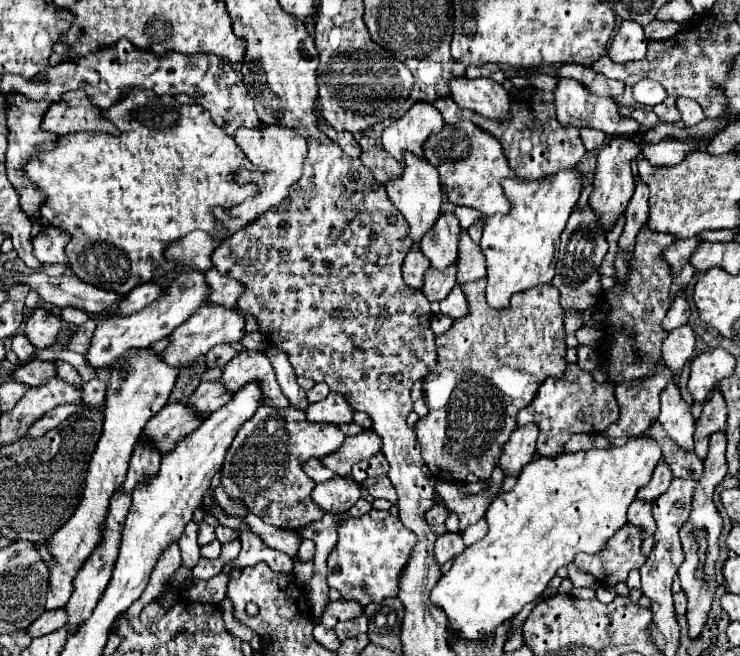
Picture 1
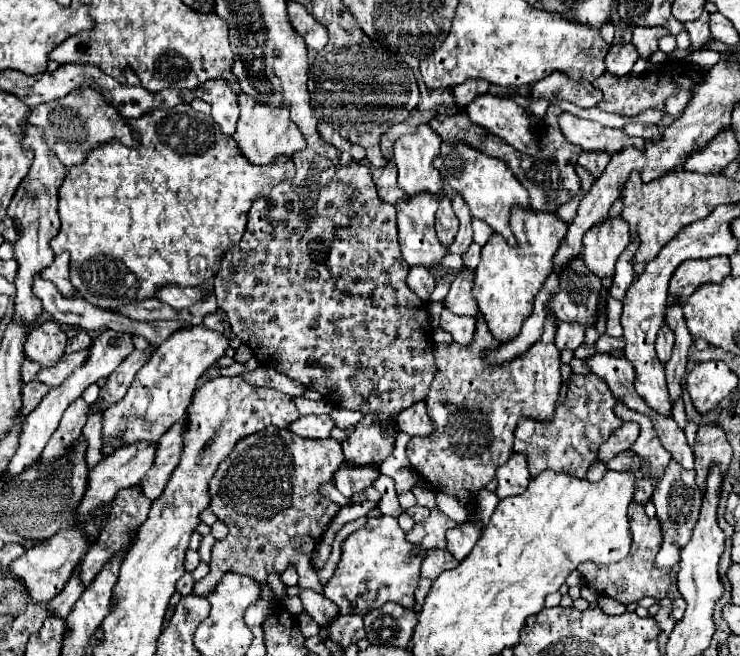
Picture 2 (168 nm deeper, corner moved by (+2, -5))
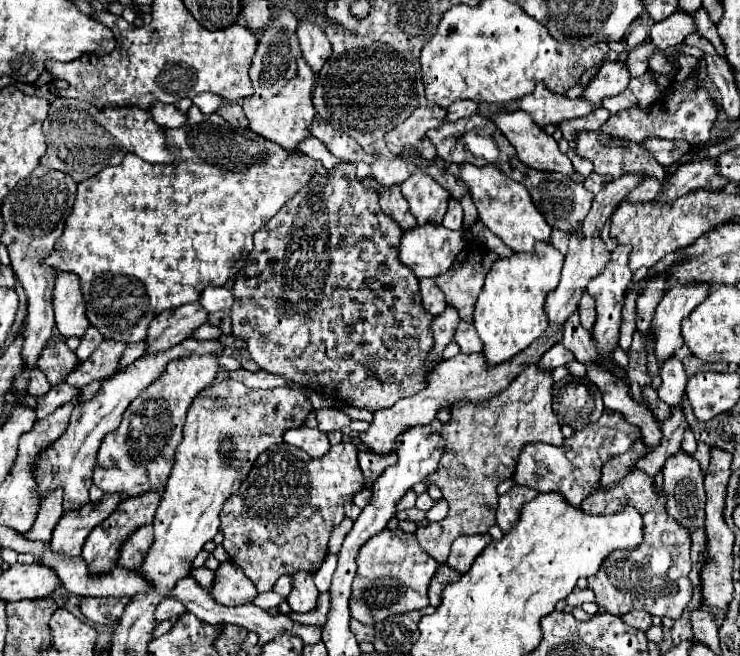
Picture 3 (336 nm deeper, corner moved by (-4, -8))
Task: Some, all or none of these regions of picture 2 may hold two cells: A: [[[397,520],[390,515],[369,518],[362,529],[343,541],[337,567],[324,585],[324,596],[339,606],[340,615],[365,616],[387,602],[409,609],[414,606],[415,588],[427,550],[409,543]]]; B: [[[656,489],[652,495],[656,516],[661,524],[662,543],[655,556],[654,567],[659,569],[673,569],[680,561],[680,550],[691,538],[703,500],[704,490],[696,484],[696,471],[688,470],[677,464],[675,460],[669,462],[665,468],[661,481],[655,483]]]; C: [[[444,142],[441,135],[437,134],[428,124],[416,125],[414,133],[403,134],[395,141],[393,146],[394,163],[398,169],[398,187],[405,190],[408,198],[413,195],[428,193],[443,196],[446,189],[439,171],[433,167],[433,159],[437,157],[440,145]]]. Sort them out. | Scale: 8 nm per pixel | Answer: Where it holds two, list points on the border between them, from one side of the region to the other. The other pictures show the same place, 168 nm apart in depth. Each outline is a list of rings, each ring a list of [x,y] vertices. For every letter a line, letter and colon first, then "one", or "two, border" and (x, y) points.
A: one
B: one
C: one

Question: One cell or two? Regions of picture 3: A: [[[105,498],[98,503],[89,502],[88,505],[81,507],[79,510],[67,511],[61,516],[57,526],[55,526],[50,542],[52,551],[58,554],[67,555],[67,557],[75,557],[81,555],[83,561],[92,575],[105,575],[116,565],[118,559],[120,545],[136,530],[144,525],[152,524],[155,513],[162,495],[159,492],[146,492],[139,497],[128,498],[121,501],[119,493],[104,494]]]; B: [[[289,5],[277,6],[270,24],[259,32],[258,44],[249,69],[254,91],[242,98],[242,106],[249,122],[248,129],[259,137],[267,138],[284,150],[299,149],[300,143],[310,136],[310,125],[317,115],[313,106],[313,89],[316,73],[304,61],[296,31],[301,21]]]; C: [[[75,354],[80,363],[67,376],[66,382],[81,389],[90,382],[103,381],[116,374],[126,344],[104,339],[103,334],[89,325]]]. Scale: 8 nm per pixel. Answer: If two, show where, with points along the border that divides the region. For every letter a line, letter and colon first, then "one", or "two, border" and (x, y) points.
A: two, border (120, 500), (111, 513), (88, 534), (80, 554)
B: one
C: two, border (104, 339), (89, 357), (80, 362)

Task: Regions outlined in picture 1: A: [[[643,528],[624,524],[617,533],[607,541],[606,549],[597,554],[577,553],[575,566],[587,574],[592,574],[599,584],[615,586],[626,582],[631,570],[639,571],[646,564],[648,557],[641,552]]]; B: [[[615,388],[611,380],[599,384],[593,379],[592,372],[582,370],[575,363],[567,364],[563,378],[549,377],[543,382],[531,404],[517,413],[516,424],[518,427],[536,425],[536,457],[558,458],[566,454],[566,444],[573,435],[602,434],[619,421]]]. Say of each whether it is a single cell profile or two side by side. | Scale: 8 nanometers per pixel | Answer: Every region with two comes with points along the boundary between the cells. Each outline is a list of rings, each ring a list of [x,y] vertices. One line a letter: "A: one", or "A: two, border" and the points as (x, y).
A: one
B: one

